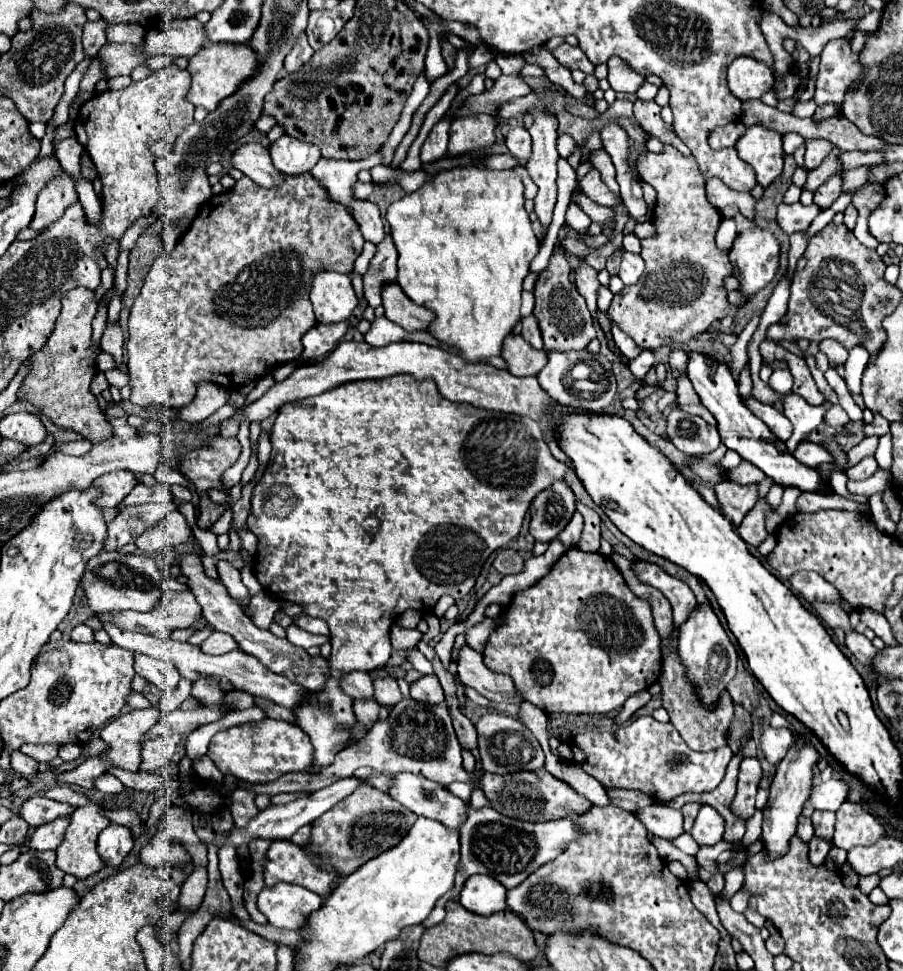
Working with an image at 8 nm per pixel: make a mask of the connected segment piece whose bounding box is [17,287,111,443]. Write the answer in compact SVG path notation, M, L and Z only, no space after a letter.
M75 287L65 291L61 297L61 313L55 321L55 329L49 335L43 349L35 351L29 361L31 369L29 375L21 381L17 393L19 401L27 401L35 405L45 417L49 417L55 425L75 431L89 441L101 441L111 437L111 425L107 423L105 415L101 413L95 395L91 393L91 379L97 373L95 359L101 353L91 339L91 321L97 311L95 293L85 287Z

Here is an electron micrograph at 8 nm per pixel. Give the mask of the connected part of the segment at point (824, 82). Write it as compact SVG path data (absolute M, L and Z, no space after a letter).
M833 39L821 51L819 59L813 101L819 107L827 103L841 105L845 93L863 81L863 65L859 63L859 55L851 51L849 39Z

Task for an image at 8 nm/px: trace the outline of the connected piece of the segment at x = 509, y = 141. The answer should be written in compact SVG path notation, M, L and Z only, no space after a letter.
M513 127L509 129L507 137L505 137L505 145L509 147L511 155L517 157L519 161L527 161L529 153L531 153L531 137L527 133L525 127Z

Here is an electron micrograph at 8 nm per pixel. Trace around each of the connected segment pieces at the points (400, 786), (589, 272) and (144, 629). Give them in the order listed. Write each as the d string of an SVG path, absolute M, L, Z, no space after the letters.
M397 773L395 789L389 795L413 813L435 819L451 831L459 831L467 819L467 805L459 797L451 797L439 783L415 773Z
M583 261L583 265L579 267L579 271L575 275L575 287L585 297L587 307L589 307L593 319L597 321L597 291L599 291L597 271L593 271L585 261Z
M165 591L161 601L147 613L101 613L97 617L103 617L107 621L115 621L115 625L119 625L121 629L131 629L131 631L137 631L137 633L145 633L145 635L155 635L157 639L167 639L175 629L195 629L205 617L201 613L201 605L197 603L197 599L193 597L191 591Z

